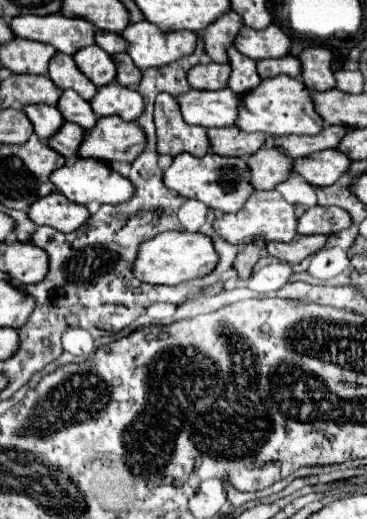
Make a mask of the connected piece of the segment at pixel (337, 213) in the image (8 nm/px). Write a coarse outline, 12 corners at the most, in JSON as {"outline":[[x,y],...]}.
{"outline":[[312,207],[298,235],[332,235],[350,227],[340,207]]}

